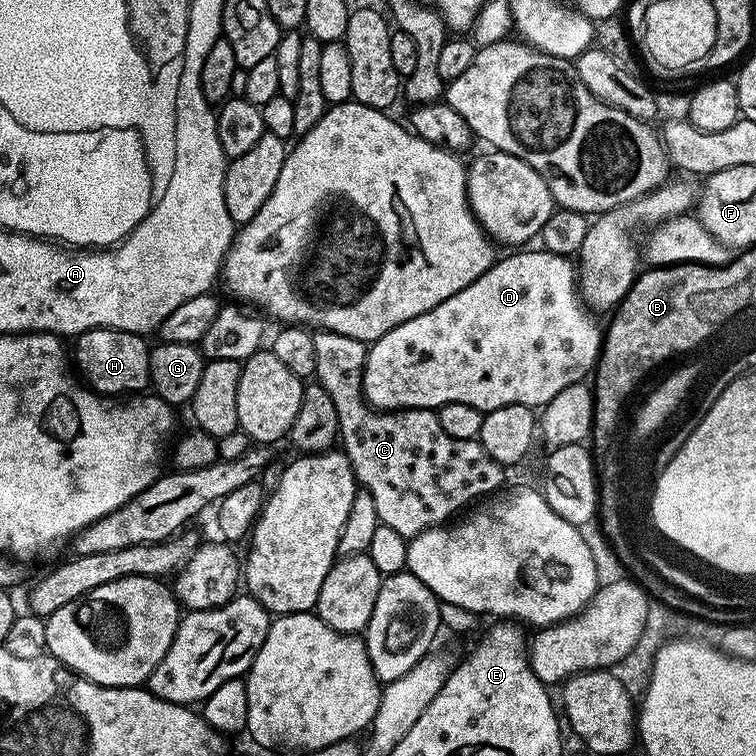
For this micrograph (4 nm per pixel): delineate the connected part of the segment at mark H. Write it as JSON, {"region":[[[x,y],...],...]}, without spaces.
{"region":[[[91,328],[81,332],[75,337],[76,352],[74,348],[74,368],[82,377],[83,383],[93,392],[102,396],[124,398],[129,394],[140,394],[149,387],[150,381],[150,344],[147,344],[143,335],[134,332],[123,332],[117,328]]]}

